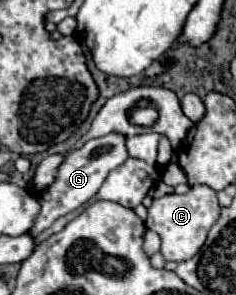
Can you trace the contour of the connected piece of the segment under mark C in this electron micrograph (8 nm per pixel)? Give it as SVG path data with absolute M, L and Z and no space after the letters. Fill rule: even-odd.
M193 185L185 195L163 195L159 199L153 199L153 205L149 207L149 215L145 219L147 229L155 231L161 237L161 255L165 261L187 261L191 259L199 247L203 247L207 233L211 225L219 217L219 203L217 193L211 191L207 185Z

